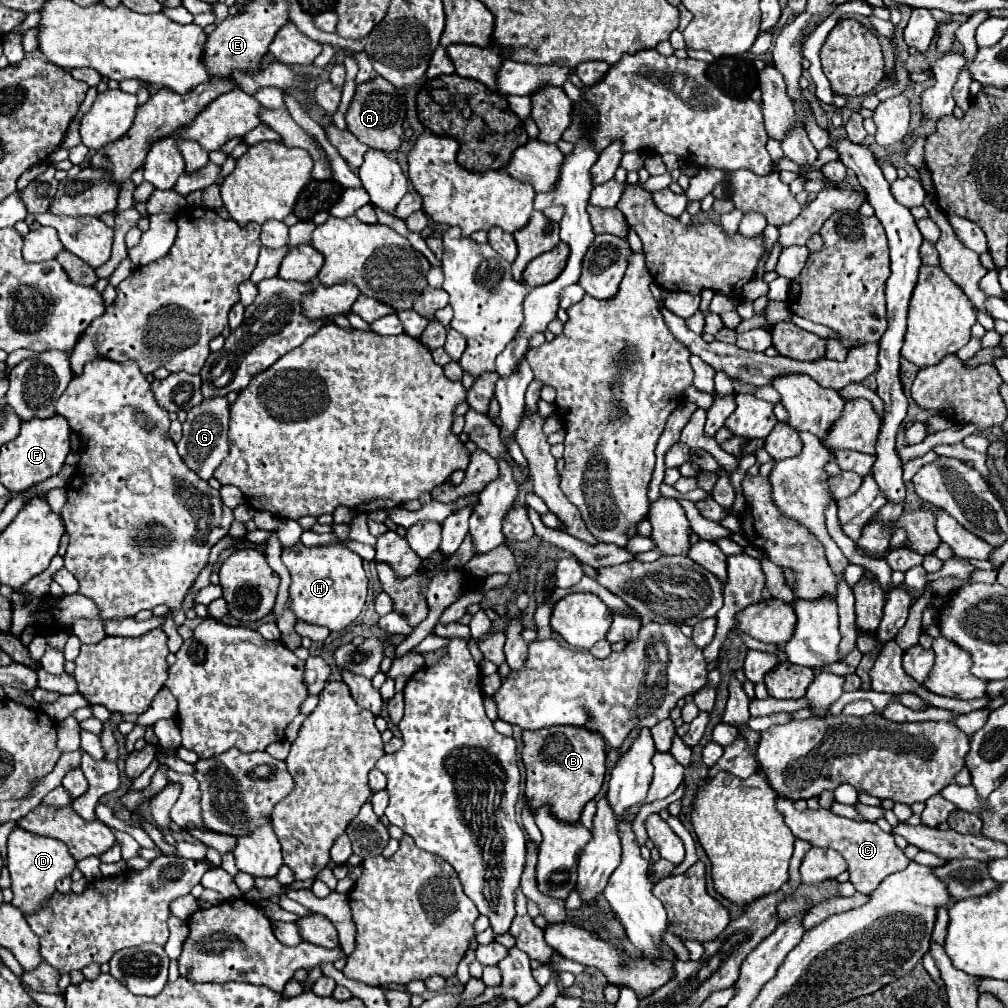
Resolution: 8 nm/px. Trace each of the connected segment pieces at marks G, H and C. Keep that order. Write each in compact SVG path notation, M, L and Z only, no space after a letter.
M225 397L205 399L197 407L187 411L187 421L183 423L183 437L177 443L177 451L183 463L205 481L213 477L213 471L227 457L229 451L227 429L229 429L229 403Z
M297 543L283 551L283 563L291 573L291 611L299 621L323 625L329 631L341 631L357 619L367 597L367 575L361 557L349 551L343 543L325 547L305 547Z
M779 795L775 797L775 809L779 813L783 813L787 827L791 829L791 833L797 839L803 839L807 843L811 843L813 847L821 847L821 849L833 849L837 853L841 853L847 863L849 863L849 881L855 885L855 889L863 895L871 893L871 883L881 883L885 877L897 871L905 869L909 865L909 859L905 857L905 853L895 845L893 835L885 833L877 827L877 823L873 821L855 821L855 819L847 819L841 815L831 813L829 809L805 809L805 811L797 811L793 807L793 803Z

